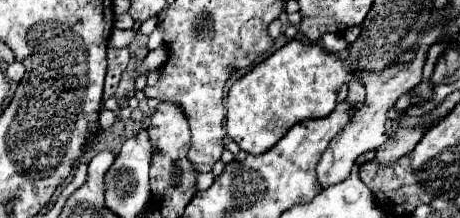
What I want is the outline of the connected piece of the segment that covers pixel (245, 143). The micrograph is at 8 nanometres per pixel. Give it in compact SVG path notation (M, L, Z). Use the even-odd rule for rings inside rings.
M289 41L251 73L237 79L227 95L227 135L251 155L269 151L295 123L321 119L337 105L341 85L353 79L351 69L319 43Z

